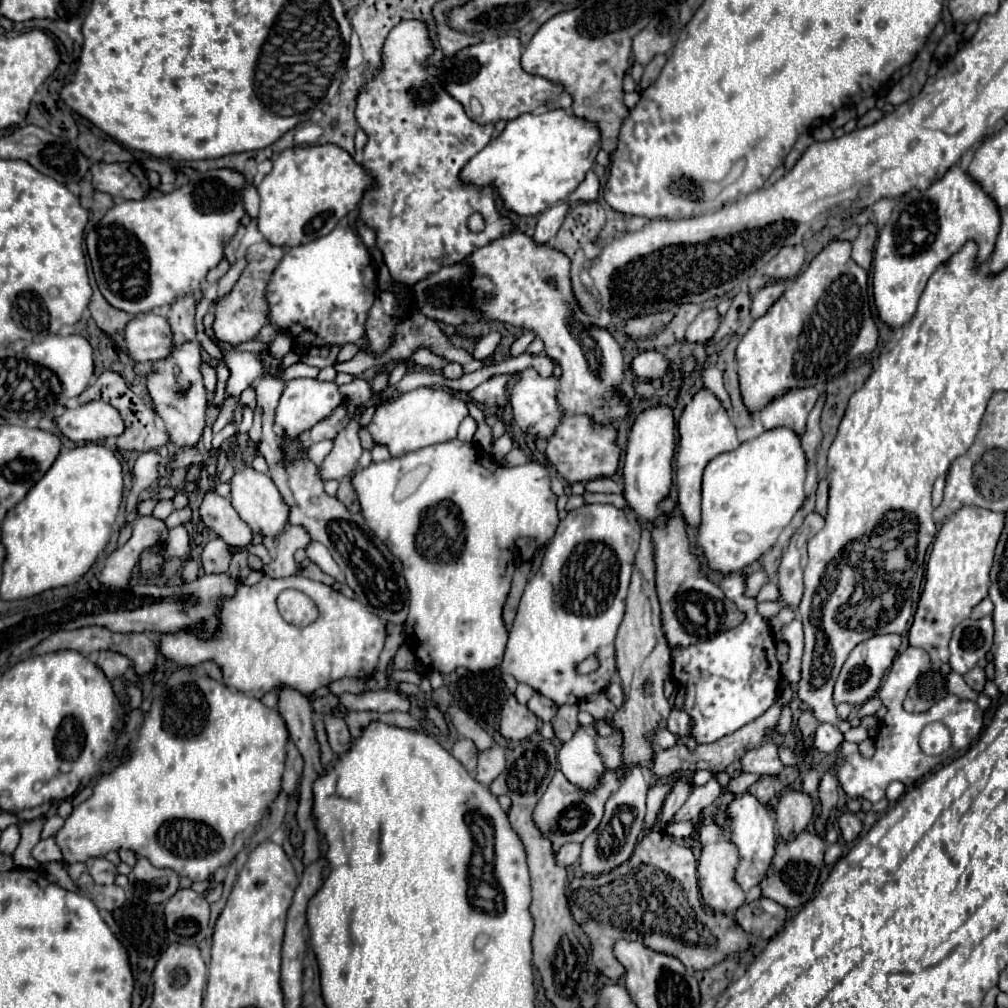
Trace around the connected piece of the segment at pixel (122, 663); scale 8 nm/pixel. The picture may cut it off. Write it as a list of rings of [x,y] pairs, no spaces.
[[[101,651],[101,653],[99,653],[99,659],[97,659],[97,665],[105,671],[105,675],[107,675],[109,679],[115,679],[115,677],[123,675],[131,663],[129,663],[129,659],[125,659],[125,655],[121,655],[121,653]]]

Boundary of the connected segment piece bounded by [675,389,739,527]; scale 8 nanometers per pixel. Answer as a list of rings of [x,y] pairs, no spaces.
[[[701,389],[693,401],[685,407],[679,419],[679,453],[677,453],[677,489],[679,489],[679,509],[685,517],[685,523],[691,527],[699,527],[701,523],[701,475],[705,465],[717,457],[719,453],[727,453],[739,447],[735,437],[735,427],[729,421],[727,411],[719,403],[719,399],[709,391]]]

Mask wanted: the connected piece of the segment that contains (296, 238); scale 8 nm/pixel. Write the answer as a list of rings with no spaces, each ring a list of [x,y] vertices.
[[[295,145],[273,161],[273,171],[257,187],[261,197],[259,231],[271,245],[281,247],[295,247],[325,237],[361,203],[361,195],[369,187],[373,187],[373,177],[339,145]]]

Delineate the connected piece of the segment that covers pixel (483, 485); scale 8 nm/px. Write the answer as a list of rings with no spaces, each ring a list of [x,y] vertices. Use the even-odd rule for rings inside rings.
[[[459,439],[447,441],[447,443],[437,443],[437,445],[429,445],[423,449],[417,449],[409,455],[401,455],[401,457],[393,457],[389,461],[381,461],[381,463],[371,463],[365,469],[359,469],[353,477],[351,477],[353,489],[357,493],[357,499],[361,503],[361,513],[365,517],[365,521],[369,523],[369,529],[389,547],[389,551],[393,551],[393,555],[397,555],[397,559],[401,559],[403,567],[405,567],[405,581],[409,587],[409,617],[405,621],[405,633],[407,633],[407,641],[409,647],[413,649],[415,657],[421,661],[423,667],[427,669],[435,669],[435,671],[447,671],[443,675],[453,673],[457,667],[465,667],[469,671],[485,671],[485,669],[495,669],[501,665],[503,653],[505,653],[505,643],[507,643],[507,627],[503,623],[503,605],[505,599],[509,595],[509,587],[511,587],[511,575],[513,575],[513,555],[509,545],[515,545],[515,541],[519,537],[527,537],[529,533],[545,533],[545,545],[553,539],[555,529],[559,525],[559,515],[557,515],[557,497],[551,491],[551,477],[549,477],[549,469],[541,463],[525,463],[519,467],[503,467],[503,465],[495,465],[491,455],[477,449],[473,443],[463,443]],[[401,489],[409,491],[407,495],[401,495]]]

